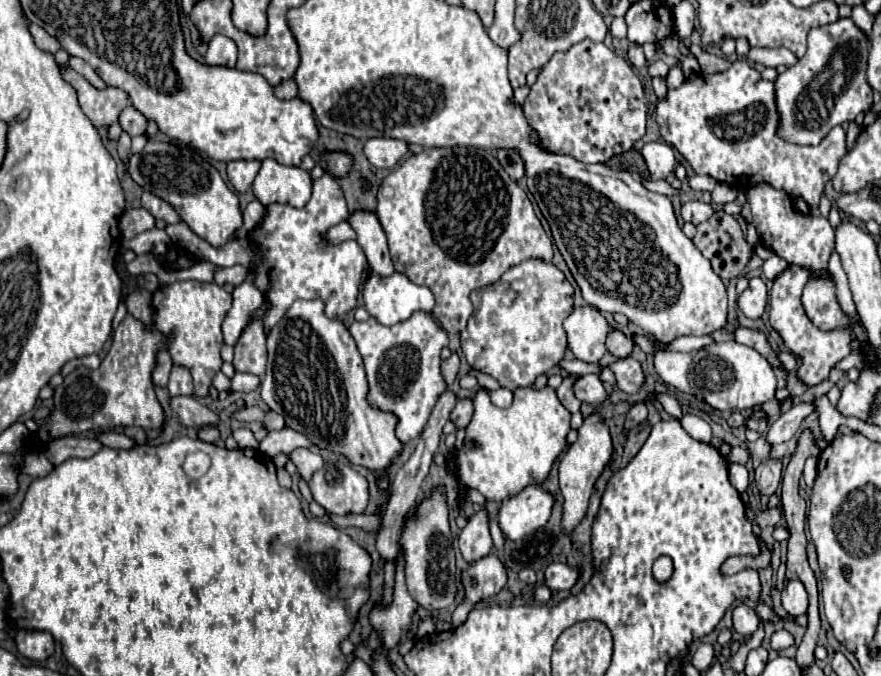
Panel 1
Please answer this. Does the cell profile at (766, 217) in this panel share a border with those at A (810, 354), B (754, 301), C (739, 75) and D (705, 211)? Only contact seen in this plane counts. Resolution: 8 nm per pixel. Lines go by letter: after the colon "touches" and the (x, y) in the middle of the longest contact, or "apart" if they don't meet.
A: touches (808, 268)
B: apart
C: touches (772, 186)
D: apart

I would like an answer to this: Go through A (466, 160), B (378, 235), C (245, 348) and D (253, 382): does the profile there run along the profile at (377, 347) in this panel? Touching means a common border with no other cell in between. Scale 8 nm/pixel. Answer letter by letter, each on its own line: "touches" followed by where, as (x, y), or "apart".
A: touches (439, 323)
B: apart
C: apart
D: apart

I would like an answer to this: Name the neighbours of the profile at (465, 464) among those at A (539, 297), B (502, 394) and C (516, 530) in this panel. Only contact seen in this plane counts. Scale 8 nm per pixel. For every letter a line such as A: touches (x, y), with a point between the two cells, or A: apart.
A: touches (522, 386)
B: touches (494, 403)
C: touches (521, 490)

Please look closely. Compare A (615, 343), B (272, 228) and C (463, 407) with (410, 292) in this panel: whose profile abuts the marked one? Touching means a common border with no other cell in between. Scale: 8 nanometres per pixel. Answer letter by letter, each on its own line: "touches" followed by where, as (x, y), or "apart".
A: apart
B: touches (364, 275)
C: apart

